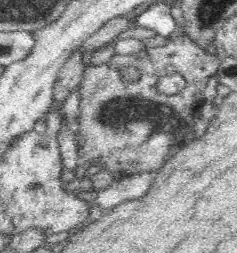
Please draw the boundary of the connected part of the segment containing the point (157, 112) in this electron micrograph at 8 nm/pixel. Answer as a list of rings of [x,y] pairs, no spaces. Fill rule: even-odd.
[[[176,35],[169,38],[164,46],[144,47],[137,53],[115,54],[106,64],[88,65],[80,84],[80,129],[78,132],[78,152],[81,161],[91,160],[117,177],[130,176],[136,172],[156,172],[175,150],[180,150],[190,141],[197,141],[194,131],[194,112],[201,105],[203,93],[211,76],[216,76],[221,58],[216,52],[198,46],[188,35]],[[120,68],[136,68],[139,80],[122,80]],[[179,73],[186,80],[186,87],[175,96],[166,96],[157,90],[156,84],[163,76]]]

